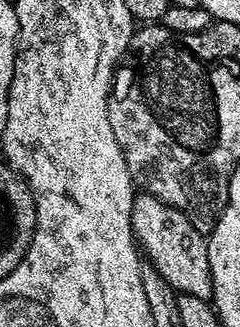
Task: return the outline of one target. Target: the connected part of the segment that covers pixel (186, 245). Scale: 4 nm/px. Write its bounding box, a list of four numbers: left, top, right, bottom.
[131,194,215,301]

